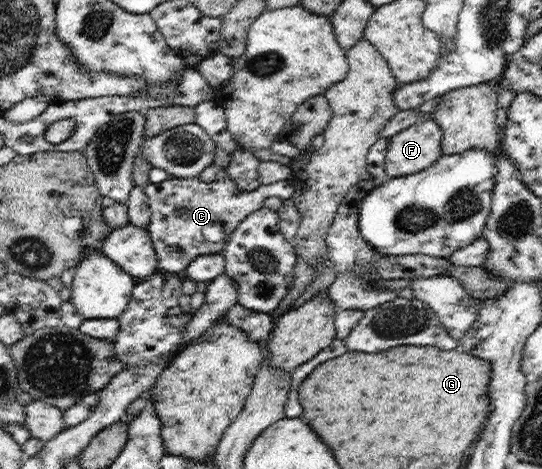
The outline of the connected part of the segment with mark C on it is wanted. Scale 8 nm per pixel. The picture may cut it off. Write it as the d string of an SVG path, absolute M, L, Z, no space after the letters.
M211 165L198 177L170 177L164 182L150 183L145 187L144 193L151 210L151 219L147 228L155 248L157 268L167 273L177 273L186 270L197 256L220 253L241 222L249 214L263 208L266 198L278 196L282 201L289 200L294 196L294 186L289 178L274 184L261 185L251 192L244 192L228 176L226 168Z

